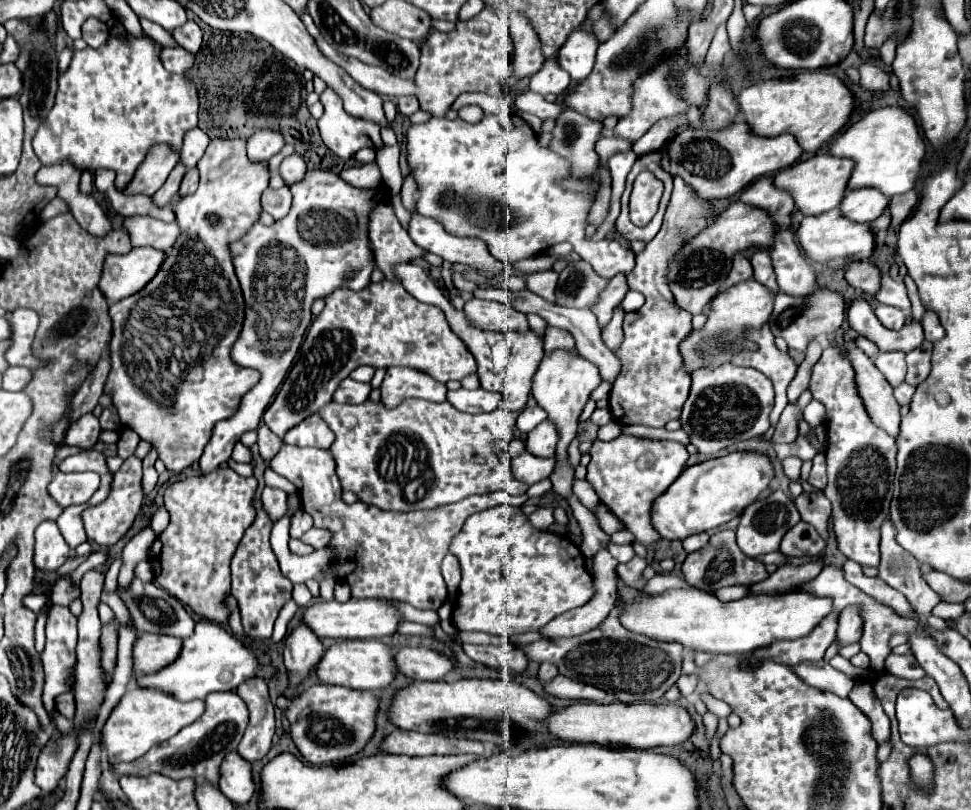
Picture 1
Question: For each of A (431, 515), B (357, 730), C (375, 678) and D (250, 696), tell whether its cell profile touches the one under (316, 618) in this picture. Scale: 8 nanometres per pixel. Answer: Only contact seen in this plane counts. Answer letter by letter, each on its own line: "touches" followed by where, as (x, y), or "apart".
A: touches (371, 597)
B: apart
C: touches (358, 639)
D: apart

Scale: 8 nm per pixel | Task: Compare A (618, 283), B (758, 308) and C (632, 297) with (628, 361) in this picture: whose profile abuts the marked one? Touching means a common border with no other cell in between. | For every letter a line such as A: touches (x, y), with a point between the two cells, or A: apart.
A: touches (627, 282)
B: touches (681, 354)
C: touches (643, 300)

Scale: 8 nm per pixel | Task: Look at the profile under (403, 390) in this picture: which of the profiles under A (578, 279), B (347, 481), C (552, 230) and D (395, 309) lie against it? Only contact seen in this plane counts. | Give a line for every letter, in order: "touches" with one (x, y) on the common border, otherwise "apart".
A: apart
B: touches (410, 397)
C: apart
D: touches (417, 371)

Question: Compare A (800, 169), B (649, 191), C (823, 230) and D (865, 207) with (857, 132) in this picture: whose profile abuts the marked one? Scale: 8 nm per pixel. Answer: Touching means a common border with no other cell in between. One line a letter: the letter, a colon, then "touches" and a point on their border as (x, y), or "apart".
A: touches (843, 157)
B: apart
C: apart
D: touches (870, 188)

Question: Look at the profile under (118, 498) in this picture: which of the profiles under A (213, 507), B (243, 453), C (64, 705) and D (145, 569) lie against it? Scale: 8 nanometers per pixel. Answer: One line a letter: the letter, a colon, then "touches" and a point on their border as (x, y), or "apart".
A: apart
B: apart
C: apart
D: apart

